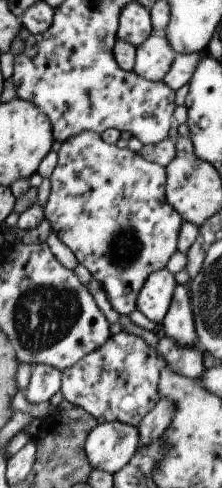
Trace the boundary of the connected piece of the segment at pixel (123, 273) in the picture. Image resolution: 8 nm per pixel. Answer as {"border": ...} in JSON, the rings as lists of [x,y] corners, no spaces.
{"border":[[[84,131],[61,142],[60,149],[57,151],[57,163],[52,174],[49,176],[49,181],[50,192],[43,206],[43,222],[46,224],[47,230],[54,233],[58,237],[58,240],[72,251],[77,262],[85,266],[88,272],[98,280],[100,286],[104,289],[112,310],[115,310],[119,315],[129,315],[136,308],[137,294],[142,288],[146,277],[154,271],[164,269],[168,258],[177,250],[177,236],[183,220],[166,202],[165,168],[162,168],[159,164],[144,160],[138,152],[130,151],[126,147],[119,149],[115,145],[106,144],[98,133]]]}

